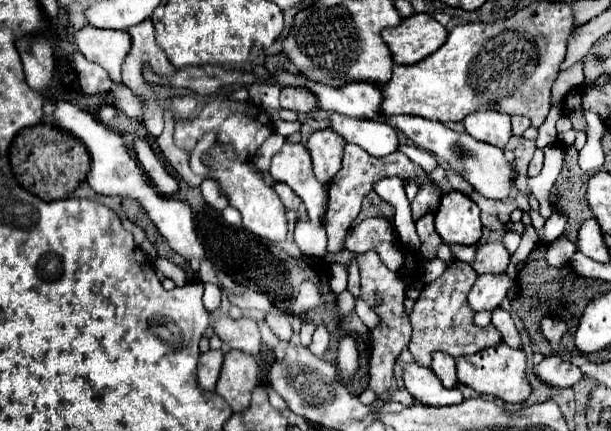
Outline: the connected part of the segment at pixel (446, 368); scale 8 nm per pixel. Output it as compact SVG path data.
M442 351L432 353L432 365L430 365L430 369L436 373L436 377L442 381L444 387L452 389L458 383L456 363L454 363L454 359L448 353L442 353Z

